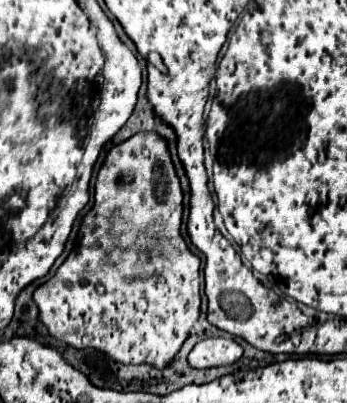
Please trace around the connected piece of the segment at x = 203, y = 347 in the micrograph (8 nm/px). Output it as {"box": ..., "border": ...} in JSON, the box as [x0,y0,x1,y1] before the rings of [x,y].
{"box":[188,337,244,369],"border":[[[212,337],[200,341],[188,355],[188,361],[196,369],[206,369],[206,367],[220,367],[220,365],[232,365],[242,357],[244,349],[224,337]]]}

